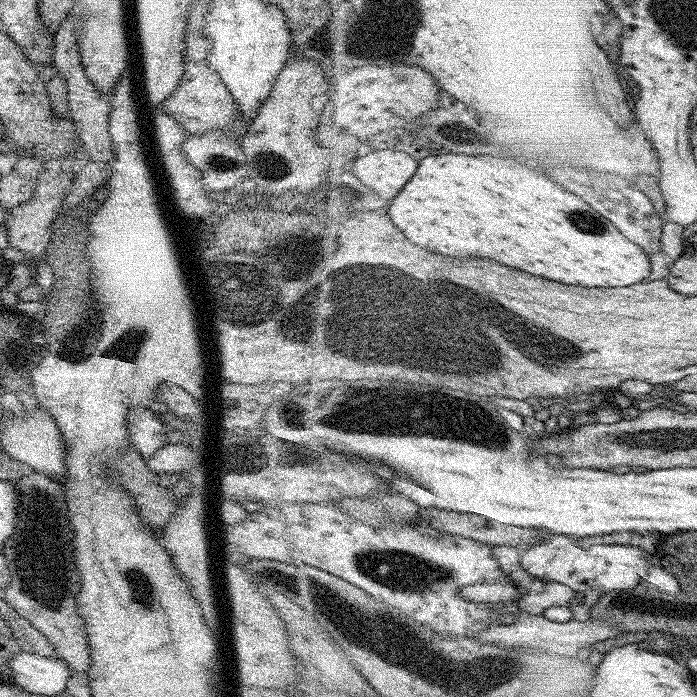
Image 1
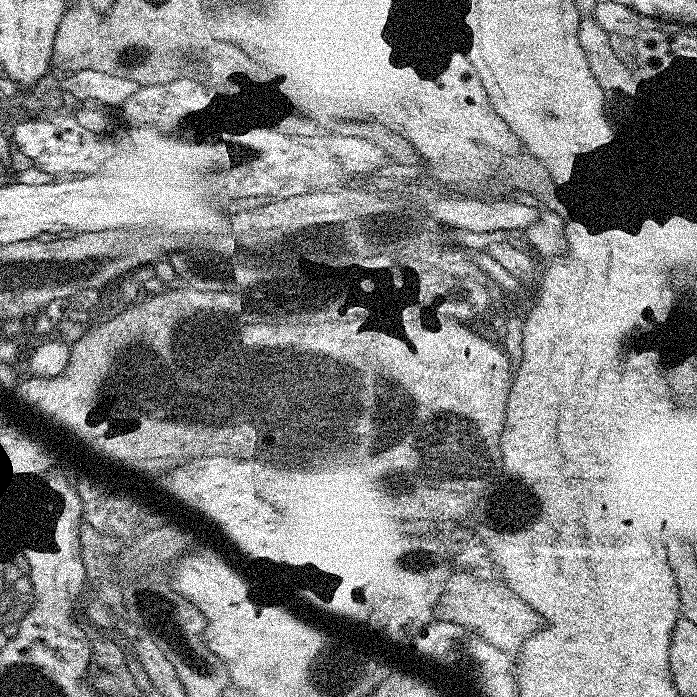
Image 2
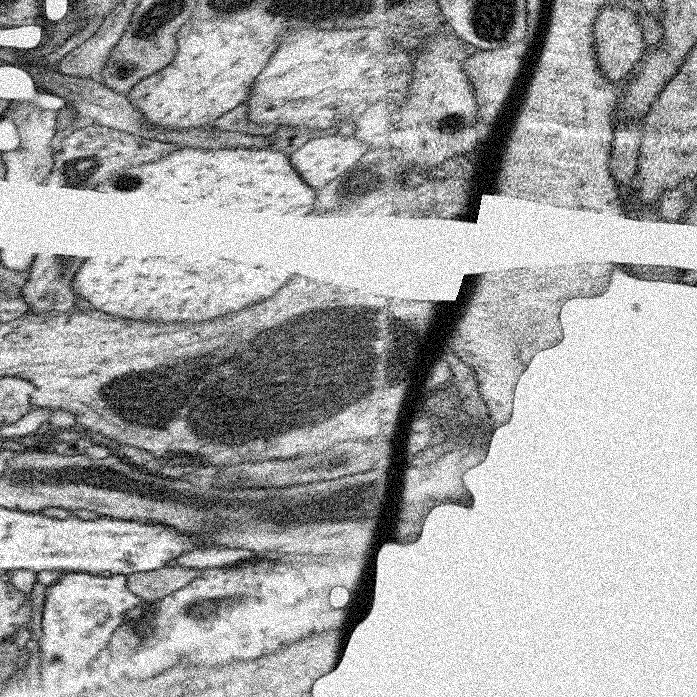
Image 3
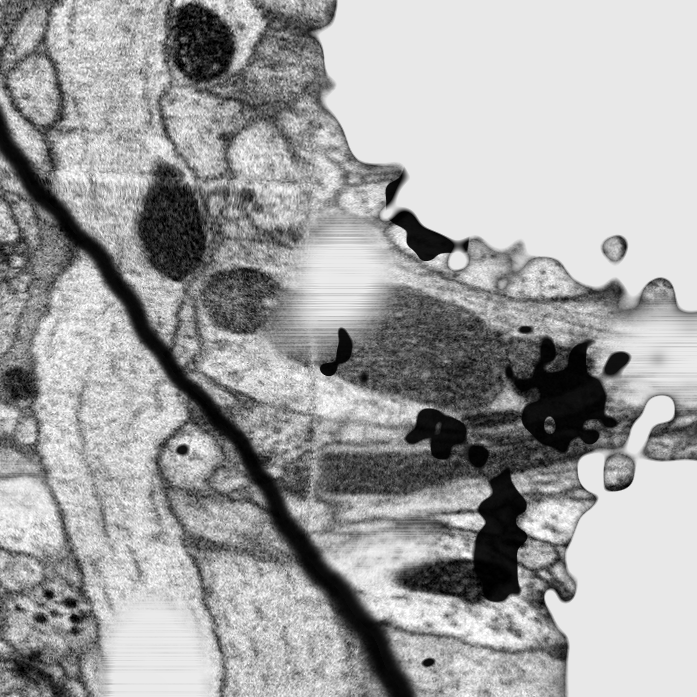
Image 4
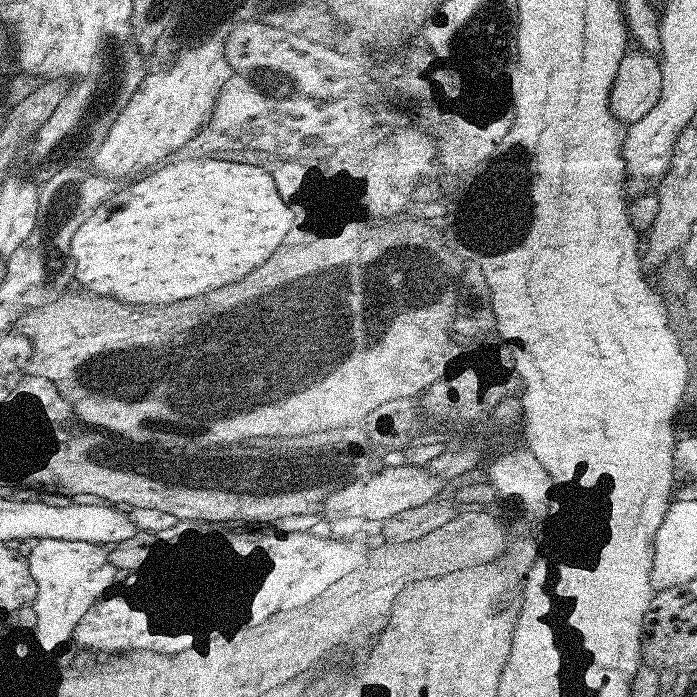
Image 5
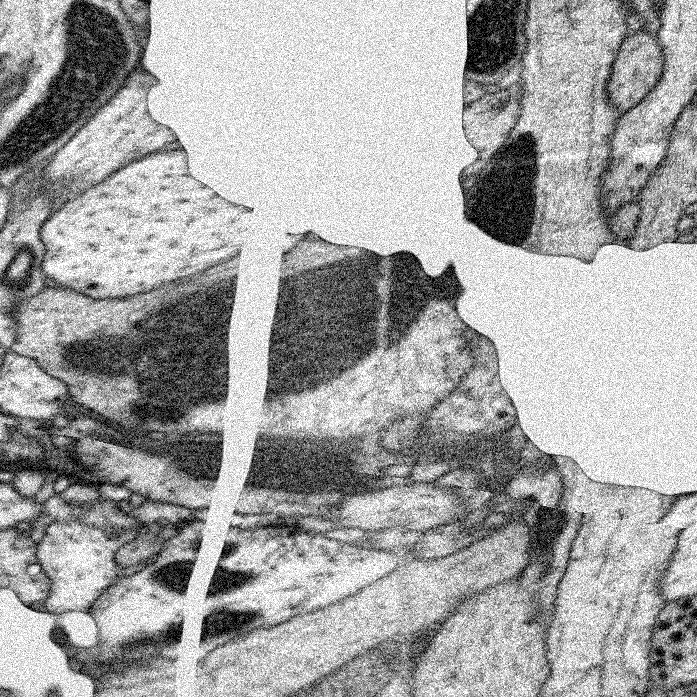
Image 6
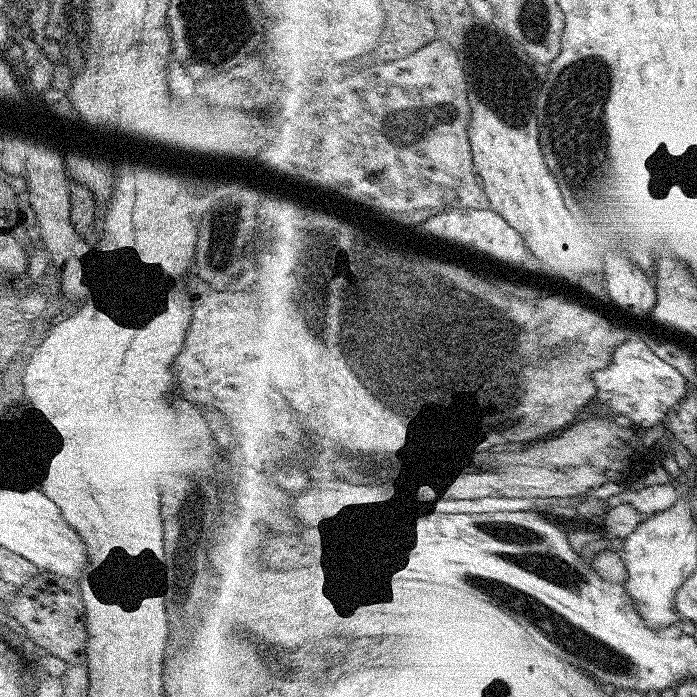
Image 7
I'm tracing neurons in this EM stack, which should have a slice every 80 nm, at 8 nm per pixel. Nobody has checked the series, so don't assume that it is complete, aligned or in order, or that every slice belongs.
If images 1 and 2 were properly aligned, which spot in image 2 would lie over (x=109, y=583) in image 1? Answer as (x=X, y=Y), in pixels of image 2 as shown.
(x=574, y=114)

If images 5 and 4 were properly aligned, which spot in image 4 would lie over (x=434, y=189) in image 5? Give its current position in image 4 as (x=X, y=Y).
(x=228, y=209)

